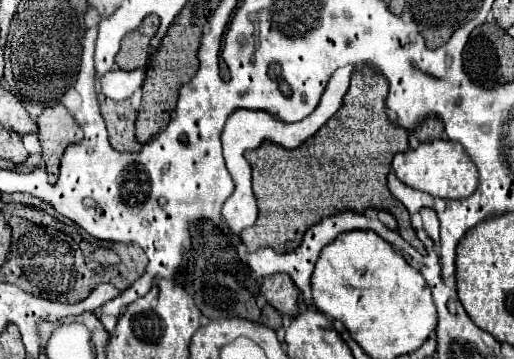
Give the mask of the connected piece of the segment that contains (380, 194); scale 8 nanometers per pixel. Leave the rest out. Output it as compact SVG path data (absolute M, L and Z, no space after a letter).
M362 67L352 75L340 111L304 145L290 151L264 143L254 151L246 151L244 157L252 167L252 187L260 209L256 223L240 233L250 253L258 251L258 247L274 247L278 253L294 251L298 243L302 243L302 235L308 227L320 223L324 217L342 211L364 213L372 207L392 213L398 221L398 233L426 255L426 247L410 225L406 207L394 199L386 187L392 157L408 149L408 131L394 125L386 115L386 95L388 81L378 71Z

